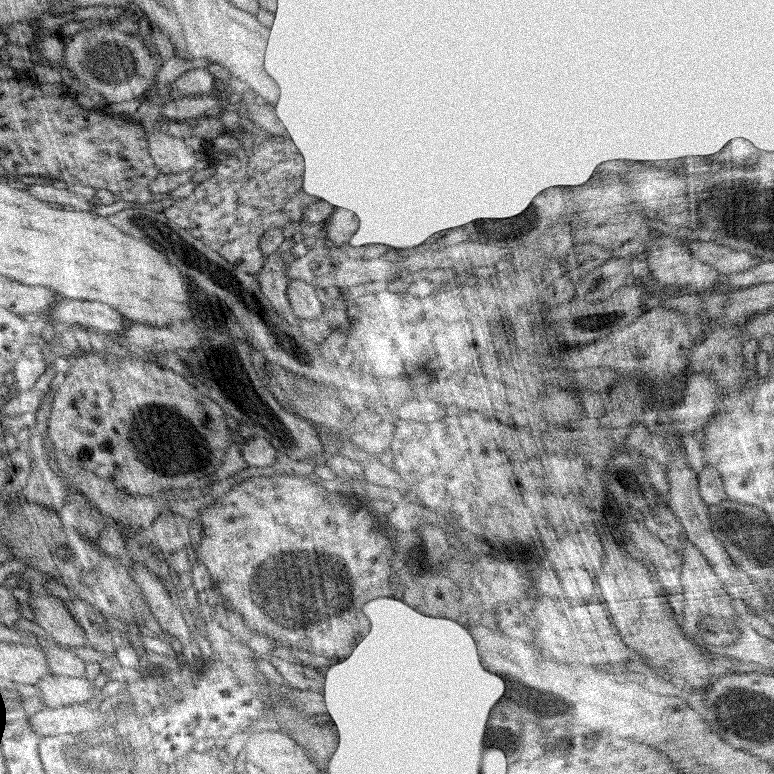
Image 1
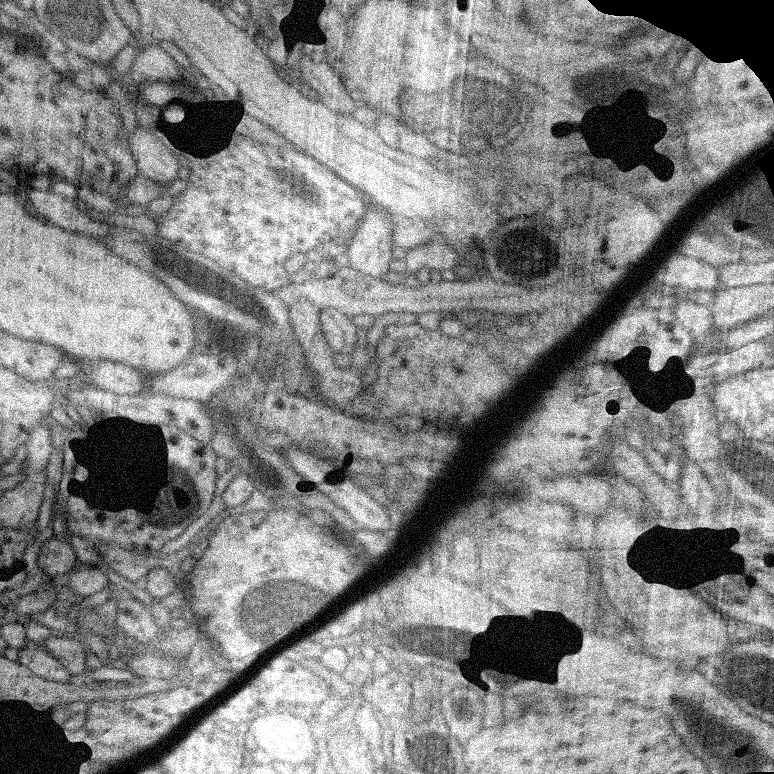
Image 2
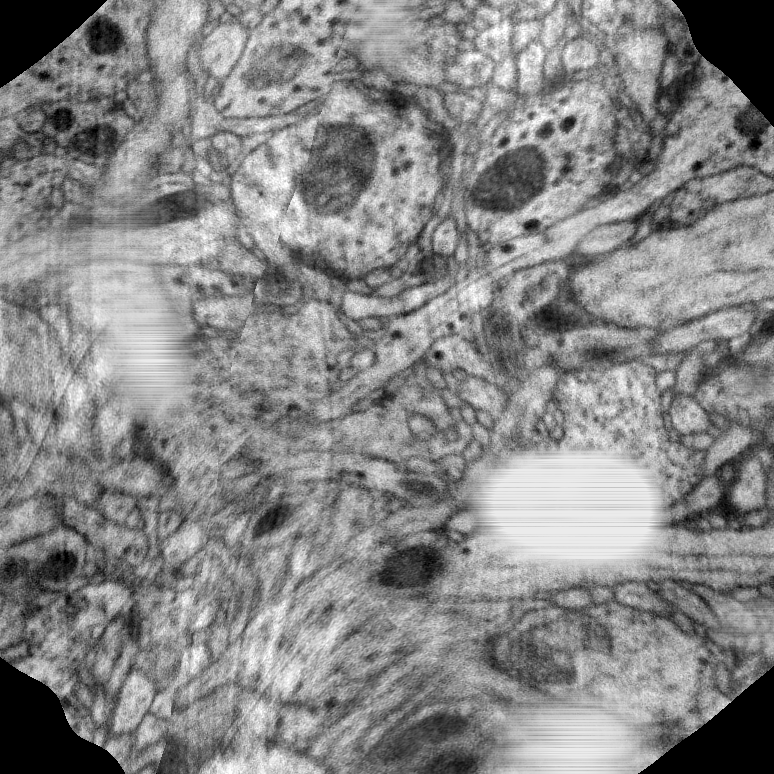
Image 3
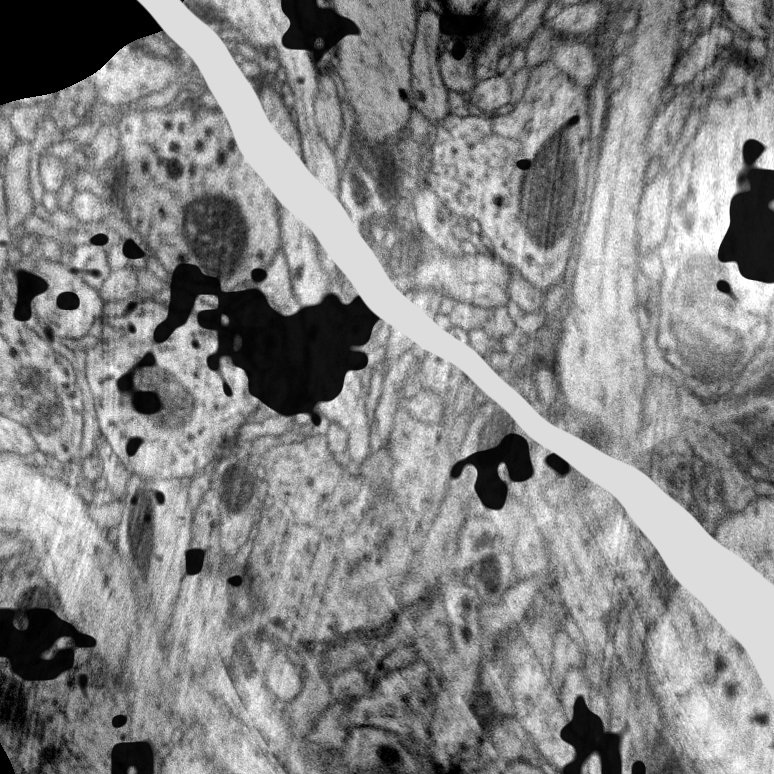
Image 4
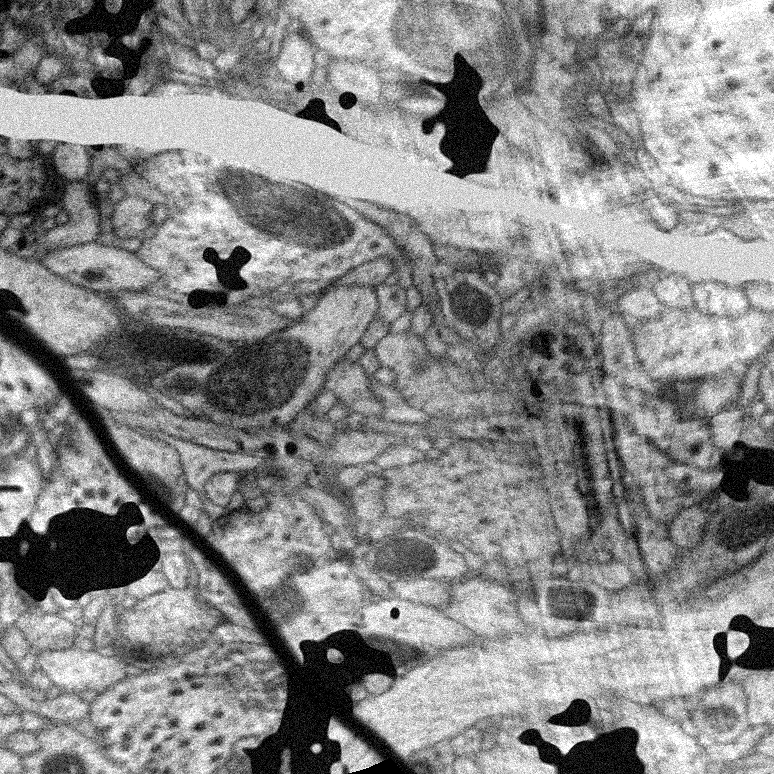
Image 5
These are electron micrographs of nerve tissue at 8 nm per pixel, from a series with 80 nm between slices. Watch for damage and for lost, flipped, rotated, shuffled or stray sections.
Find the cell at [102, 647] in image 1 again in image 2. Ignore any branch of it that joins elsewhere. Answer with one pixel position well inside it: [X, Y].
[70, 653]

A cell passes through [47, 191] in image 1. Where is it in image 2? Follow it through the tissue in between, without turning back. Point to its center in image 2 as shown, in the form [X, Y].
[65, 214]

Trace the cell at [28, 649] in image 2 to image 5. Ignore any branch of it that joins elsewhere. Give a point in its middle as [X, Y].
[75, 672]

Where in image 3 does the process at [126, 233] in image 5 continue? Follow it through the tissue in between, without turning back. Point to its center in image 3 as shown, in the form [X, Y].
[687, 415]

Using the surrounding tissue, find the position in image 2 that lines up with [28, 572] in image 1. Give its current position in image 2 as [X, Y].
[20, 615]

